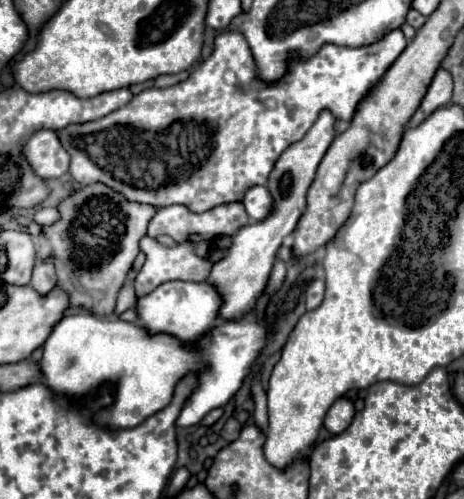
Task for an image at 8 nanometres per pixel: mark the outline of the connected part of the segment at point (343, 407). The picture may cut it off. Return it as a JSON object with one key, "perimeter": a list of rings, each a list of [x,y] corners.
{"perimeter":[[[339,398],[339,400],[329,408],[329,412],[327,412],[327,416],[325,416],[325,428],[329,430],[329,434],[337,436],[337,434],[341,434],[341,432],[351,424],[353,416],[355,416],[353,404],[351,404],[349,400],[345,400],[345,398]]]}

